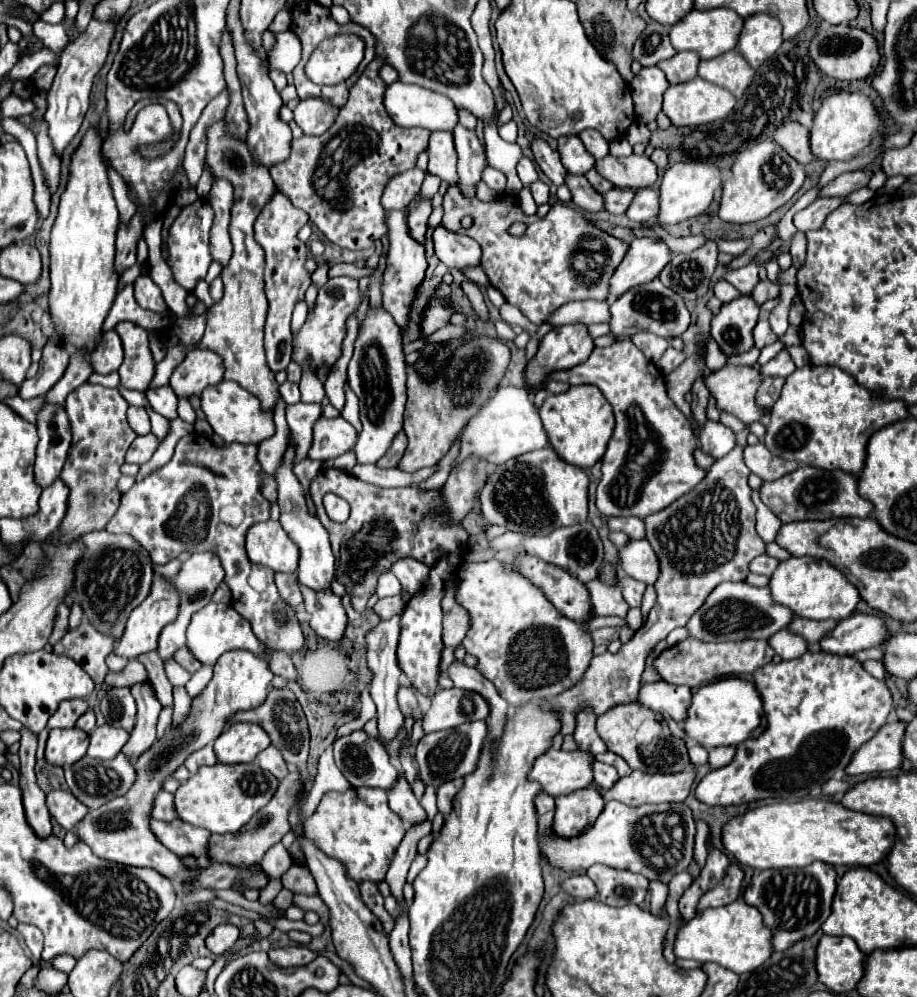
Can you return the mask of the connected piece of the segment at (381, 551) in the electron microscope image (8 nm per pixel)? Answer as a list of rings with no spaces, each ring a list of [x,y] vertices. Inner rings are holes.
[[[321,469],[319,475],[313,479],[311,483],[311,497],[315,501],[319,519],[323,523],[323,527],[329,531],[331,539],[339,545],[337,549],[337,581],[347,589],[347,593],[351,595],[353,607],[357,611],[363,611],[367,607],[369,597],[375,593],[375,585],[381,573],[391,571],[393,563],[397,563],[403,557],[413,557],[421,563],[425,563],[427,567],[433,567],[437,563],[437,559],[441,557],[441,553],[463,553],[465,551],[465,543],[467,543],[467,531],[463,527],[445,527],[445,523],[441,523],[441,519],[433,519],[433,507],[441,507],[441,499],[437,499],[437,489],[429,489],[423,491],[419,487],[401,487],[401,489],[381,489],[377,485],[365,483],[361,479],[357,479],[355,475],[347,473],[347,471],[337,471],[337,469]],[[327,493],[335,493],[341,499],[345,499],[351,505],[351,515],[345,523],[333,523],[323,507],[323,497]]]

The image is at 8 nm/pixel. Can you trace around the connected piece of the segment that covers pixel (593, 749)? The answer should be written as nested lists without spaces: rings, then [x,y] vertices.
[[[585,709],[577,715],[577,729],[575,729],[575,741],[577,741],[577,747],[581,751],[587,751],[591,755],[599,755],[599,753],[605,753],[609,751],[607,745],[603,743],[603,739],[597,735],[595,731],[595,715]]]

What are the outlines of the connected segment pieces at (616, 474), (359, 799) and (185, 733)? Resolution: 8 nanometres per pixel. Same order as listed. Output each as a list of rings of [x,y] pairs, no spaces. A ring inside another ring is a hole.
[[[617,339],[609,347],[595,347],[585,363],[555,373],[551,381],[597,385],[613,405],[615,431],[603,455],[603,477],[597,485],[597,509],[603,515],[635,515],[645,519],[651,513],[663,511],[705,479],[707,471],[693,457],[697,449],[695,435],[685,415],[669,399],[665,375],[655,365],[651,367],[629,339]]]
[[[351,787],[345,793],[325,793],[317,811],[305,821],[301,839],[309,839],[325,855],[341,861],[349,879],[357,883],[381,883],[385,881],[385,871],[389,869],[389,863],[403,837],[405,823],[389,809],[385,791]]]
[[[229,651],[221,655],[221,659],[215,663],[213,679],[203,689],[203,693],[191,701],[191,711],[187,713],[185,721],[177,727],[167,729],[165,737],[157,739],[149,747],[149,751],[145,751],[137,759],[135,763],[137,779],[131,791],[127,791],[123,799],[113,799],[105,803],[103,807],[89,811],[89,815],[77,825],[79,839],[85,841],[93,849],[93,853],[101,859],[109,859],[109,861],[133,865],[133,867],[157,869],[161,875],[175,881],[177,887],[181,887],[181,883],[193,883],[195,877],[191,875],[189,869],[185,869],[181,859],[173,855],[153,835],[153,831],[149,831],[153,797],[157,795],[157,791],[163,791],[165,779],[169,779],[193,751],[205,747],[207,743],[215,741],[223,733],[233,713],[259,707],[265,701],[265,695],[269,693],[271,679],[273,679],[273,673],[269,671],[267,663],[251,655],[251,651]]]

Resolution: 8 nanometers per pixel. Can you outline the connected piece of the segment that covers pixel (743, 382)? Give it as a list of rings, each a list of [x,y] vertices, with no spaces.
[[[727,363],[717,373],[705,375],[705,383],[717,399],[717,407],[735,413],[741,421],[753,423],[769,415],[769,409],[757,403],[757,387],[761,385],[761,373],[749,365]]]

